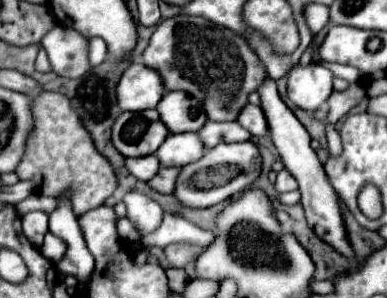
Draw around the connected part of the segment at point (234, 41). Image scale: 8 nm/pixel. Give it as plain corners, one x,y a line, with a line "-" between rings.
173,16
157,24
141,62
161,74
165,92
185,90
197,98
213,122
235,122
247,98
267,78
267,70
245,36
199,16

